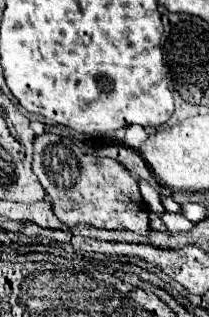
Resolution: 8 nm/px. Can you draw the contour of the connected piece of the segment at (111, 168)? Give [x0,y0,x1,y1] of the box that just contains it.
[33,134,149,234]

